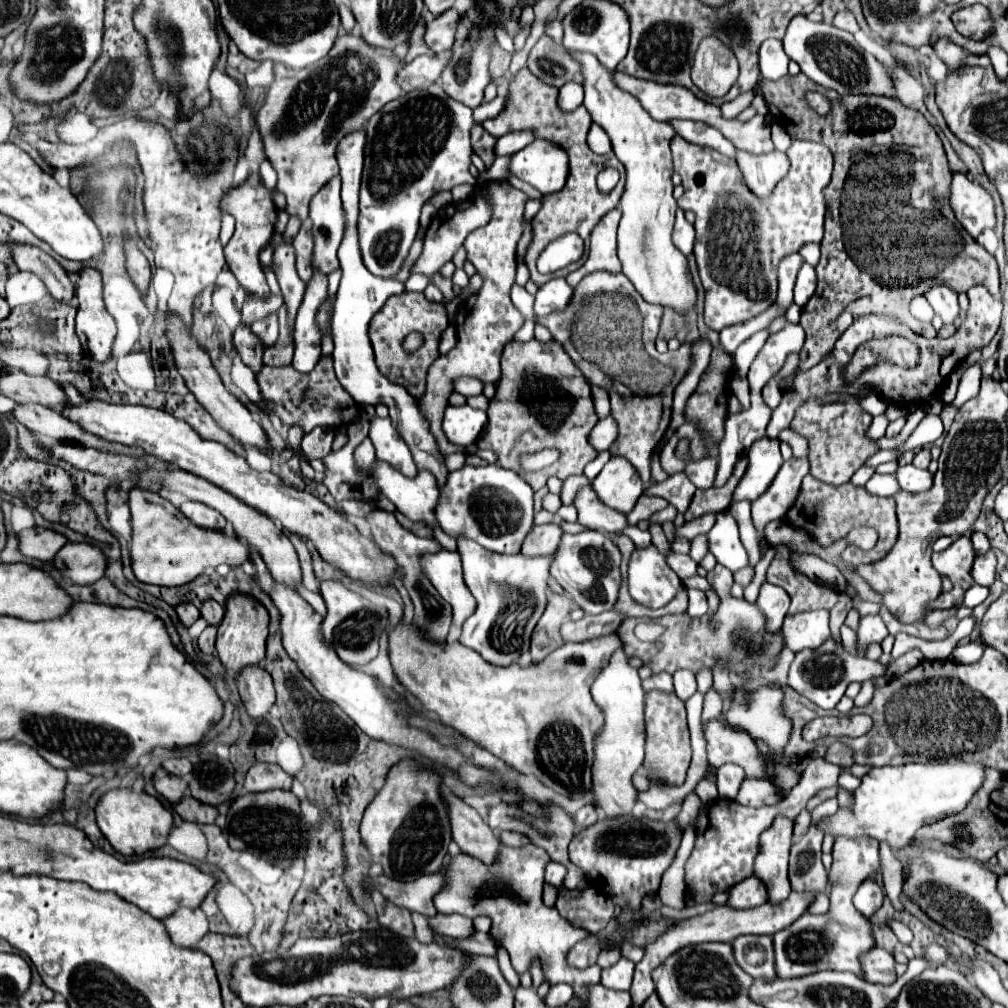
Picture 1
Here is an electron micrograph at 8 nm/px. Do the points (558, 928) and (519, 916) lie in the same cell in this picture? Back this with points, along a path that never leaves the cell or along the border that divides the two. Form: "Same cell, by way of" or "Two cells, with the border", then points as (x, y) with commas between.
Same cell, by way of (535, 928)

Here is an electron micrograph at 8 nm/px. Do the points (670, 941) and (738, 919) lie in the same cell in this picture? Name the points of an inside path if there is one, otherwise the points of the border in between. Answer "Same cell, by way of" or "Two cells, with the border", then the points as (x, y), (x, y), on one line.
Same cell, by way of (704, 931)

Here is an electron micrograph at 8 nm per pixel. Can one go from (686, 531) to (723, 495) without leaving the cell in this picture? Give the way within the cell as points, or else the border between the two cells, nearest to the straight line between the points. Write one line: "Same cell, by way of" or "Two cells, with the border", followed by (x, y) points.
Two cells, with the border (686, 521), (694, 520), (696, 517), (701, 517), (705, 514), (717, 514)

